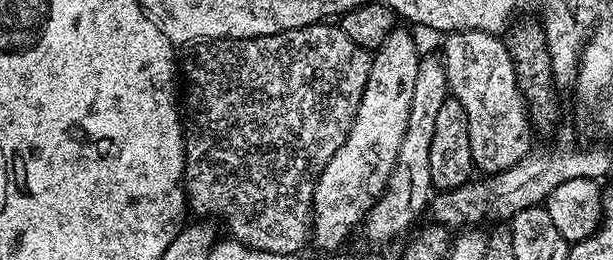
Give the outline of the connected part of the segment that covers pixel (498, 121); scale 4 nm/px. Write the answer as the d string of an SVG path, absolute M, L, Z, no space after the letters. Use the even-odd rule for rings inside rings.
M466 30L450 33L446 40L441 59L447 86L450 95L465 106L465 116L469 118L469 150L473 150L475 168L483 174L509 170L531 152L533 129L506 43L489 32Z

